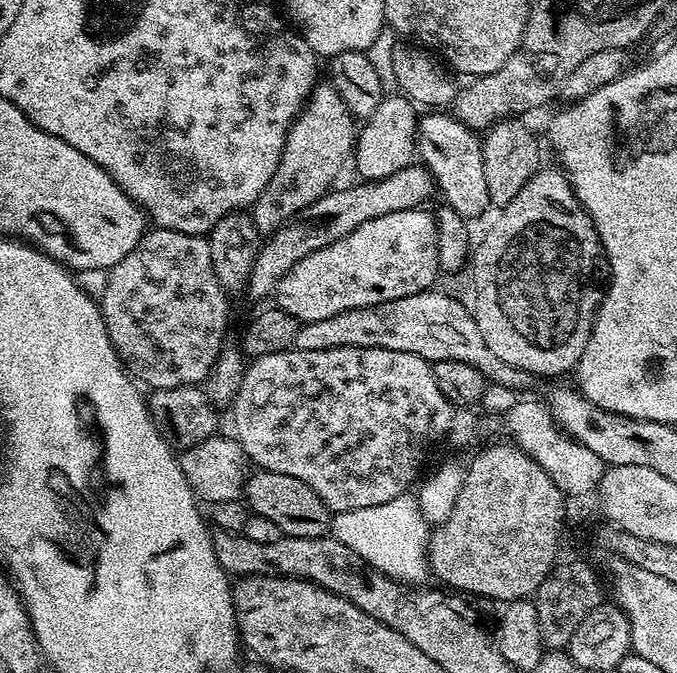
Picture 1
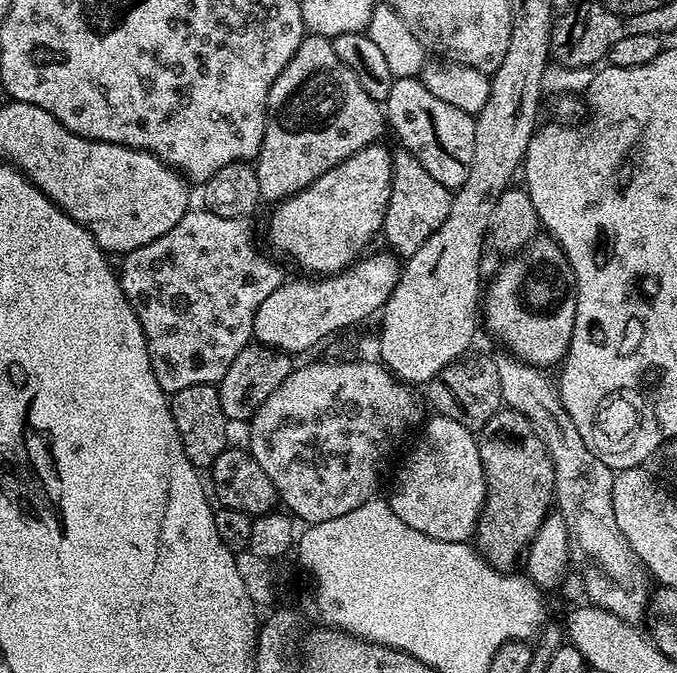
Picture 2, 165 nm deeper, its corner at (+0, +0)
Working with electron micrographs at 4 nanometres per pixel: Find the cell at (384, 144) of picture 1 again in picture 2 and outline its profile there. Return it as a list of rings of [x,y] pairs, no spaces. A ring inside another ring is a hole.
[[[377,142],[358,150],[338,166],[326,170],[322,178],[310,182],[310,186],[306,186],[298,194],[287,196],[273,207],[276,209],[268,220],[268,240],[278,255],[293,260],[304,271],[301,273],[319,278],[344,272],[365,255],[364,247],[376,235],[381,235],[391,196],[393,157],[393,153],[387,152],[382,145],[383,143]]]

